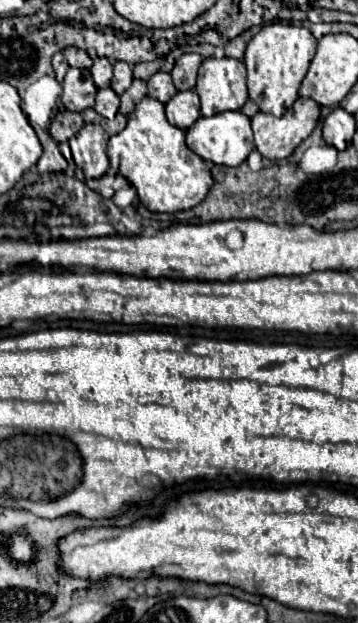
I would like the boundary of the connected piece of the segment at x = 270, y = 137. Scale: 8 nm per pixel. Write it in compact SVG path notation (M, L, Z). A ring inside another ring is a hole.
M298 98L294 102L294 106L280 118L272 116L272 114L266 114L266 112L258 112L254 118L252 118L252 130L254 130L254 144L256 144L256 150L268 158L268 160L282 160L282 158L288 158L294 148L310 136L310 132L316 128L318 124L318 118L320 118L320 106L312 100L312 98Z

